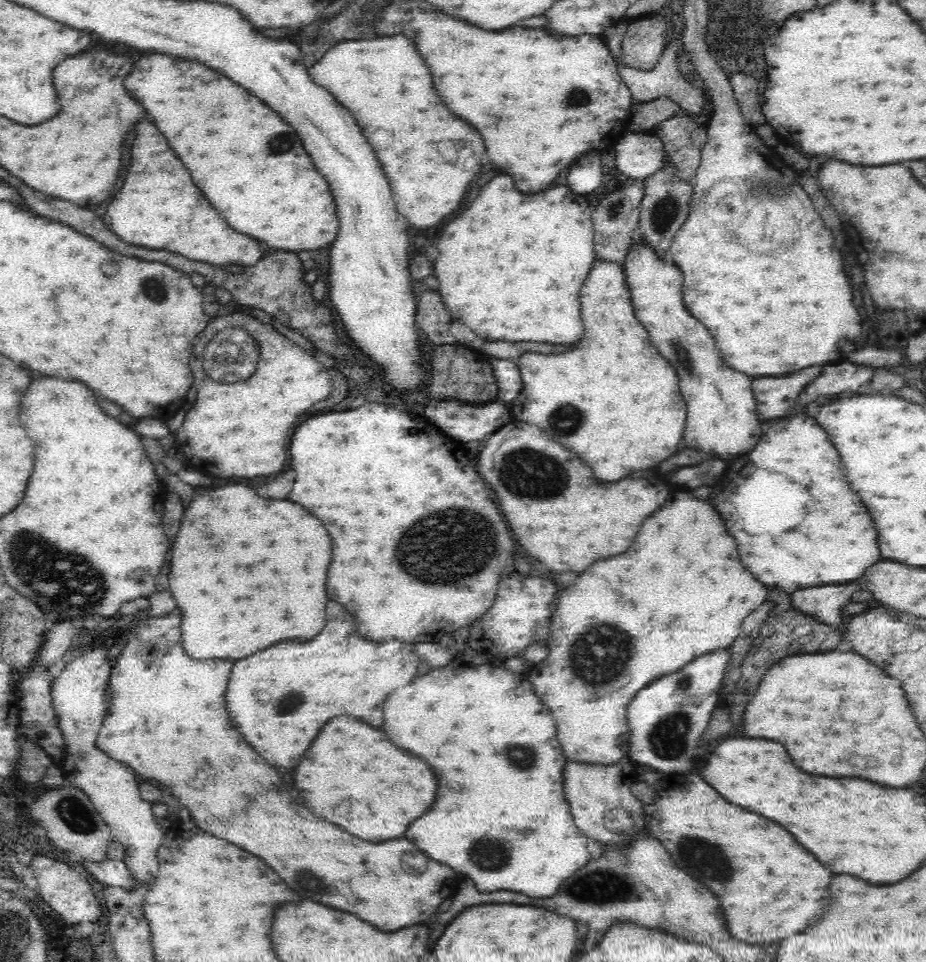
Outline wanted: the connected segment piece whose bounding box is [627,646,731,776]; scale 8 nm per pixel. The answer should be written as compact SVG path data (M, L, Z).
M731 646L696 656L680 670L660 676L634 695L627 708L627 723L630 729L628 757L636 765L645 765L666 776L686 772L692 768L692 758L698 754L698 741L705 732L712 712L719 700L720 688L725 685L723 678L731 655Z

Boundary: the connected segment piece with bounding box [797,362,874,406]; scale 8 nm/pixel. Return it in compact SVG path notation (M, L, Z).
M844 362L844 364L838 364L838 366L824 368L822 374L816 380L812 380L804 386L802 394L799 394L797 399L799 406L814 402L820 396L844 392L854 393L860 388L861 384L872 378L872 374L874 374L874 368L860 366L859 364L854 366L852 362Z

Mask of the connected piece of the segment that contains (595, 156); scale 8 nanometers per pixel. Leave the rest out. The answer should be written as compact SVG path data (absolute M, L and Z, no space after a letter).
M600 150L590 151L588 156L584 156L582 160L578 160L578 164L574 164L574 168L570 168L568 186L574 192L578 194L594 193L594 190L600 186L603 167L600 155Z

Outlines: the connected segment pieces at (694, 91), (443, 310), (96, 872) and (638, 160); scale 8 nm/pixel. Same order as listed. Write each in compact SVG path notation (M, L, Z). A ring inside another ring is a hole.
M668 46L662 53L660 60L656 63L656 66L652 70L638 70L638 68L632 68L628 66L621 59L614 58L616 67L618 67L618 74L623 78L623 81L627 84L628 90L633 96L633 100L638 102L650 102L654 101L654 98L669 98L680 106L681 110L684 110L689 116L698 116L702 114L702 106L706 104L704 96L702 96L702 90L698 90L694 84L690 84L680 72L678 72L678 66L676 66L676 49L674 46Z
M438 292L420 293L417 298L417 328L422 330L434 344L456 344L456 340L450 332L450 326L454 322L451 312L446 308Z
M100 860L100 862L82 861L86 871L90 873L98 882L107 884L107 886L118 886L129 890L133 888L134 878L126 868L122 860Z
M624 131L613 146L614 171L630 178L645 179L662 168L665 146L656 136Z

